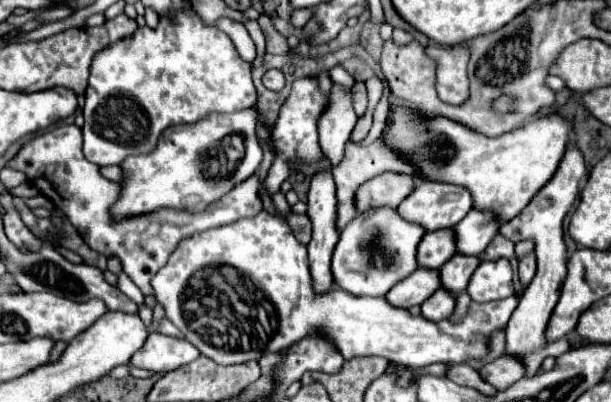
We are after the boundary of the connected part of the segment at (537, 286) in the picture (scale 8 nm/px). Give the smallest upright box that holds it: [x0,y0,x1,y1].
[499,145,587,377]

